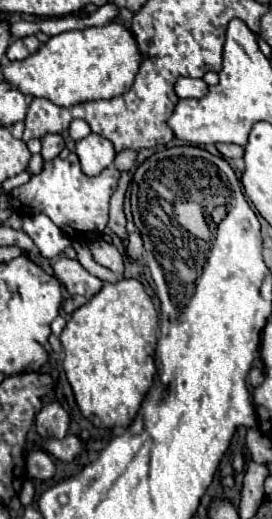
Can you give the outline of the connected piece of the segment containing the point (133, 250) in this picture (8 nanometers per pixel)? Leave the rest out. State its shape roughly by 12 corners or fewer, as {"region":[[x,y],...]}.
{"region":[[139,232],[127,238],[127,254],[133,260],[143,256]]}

